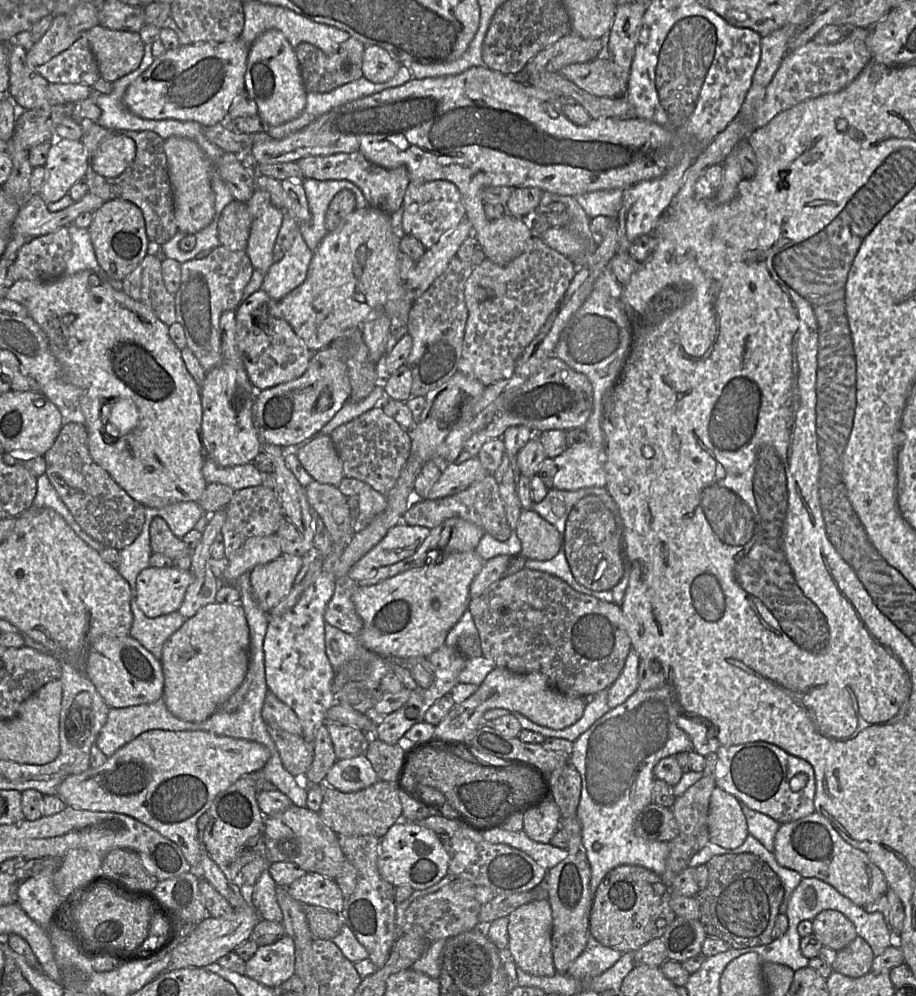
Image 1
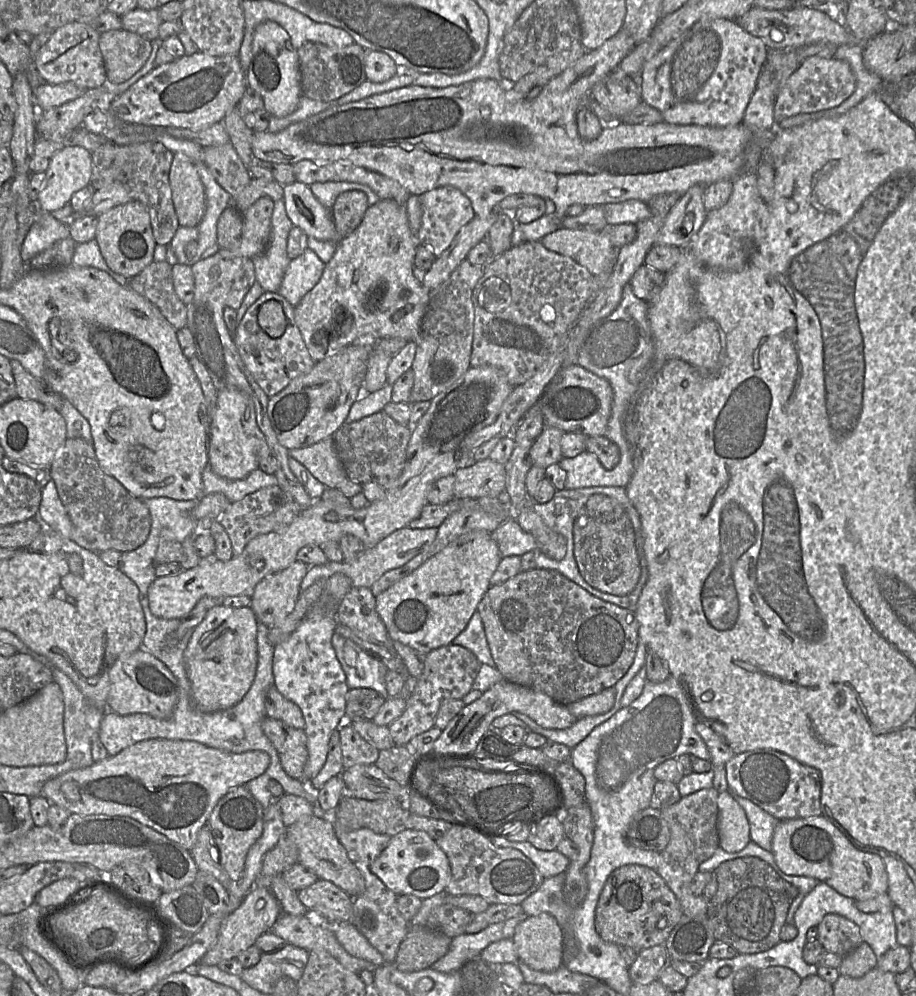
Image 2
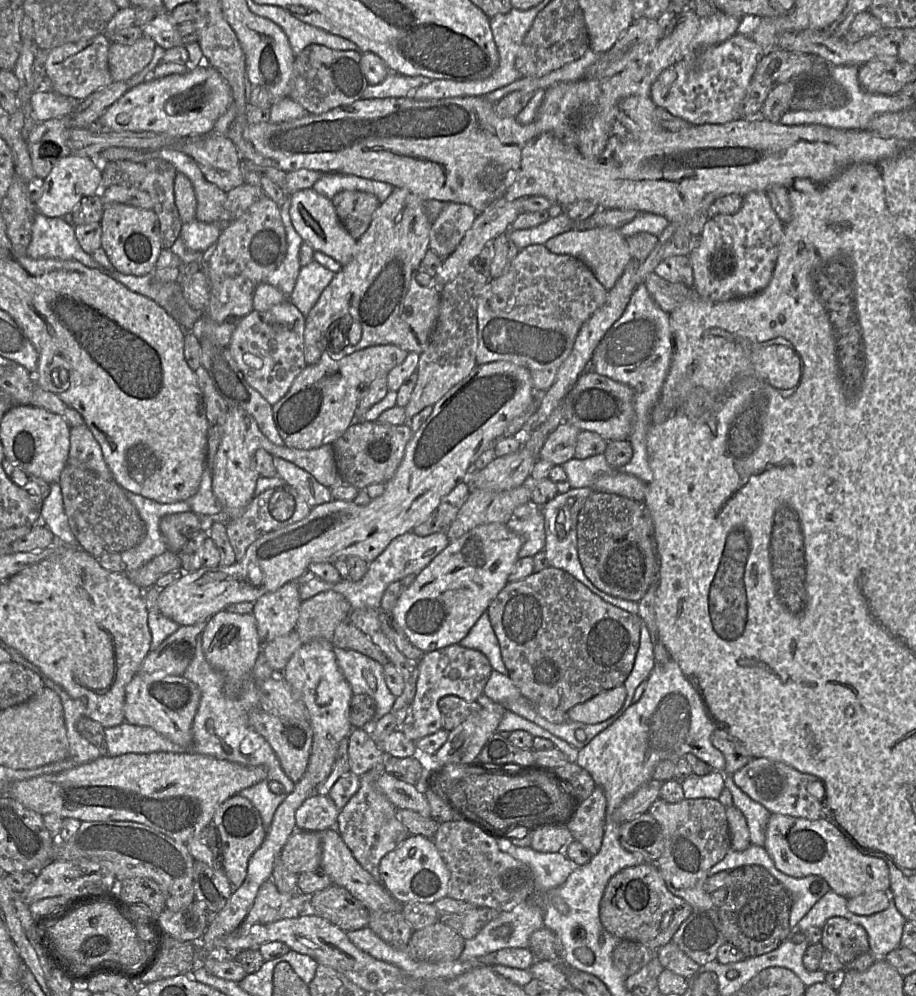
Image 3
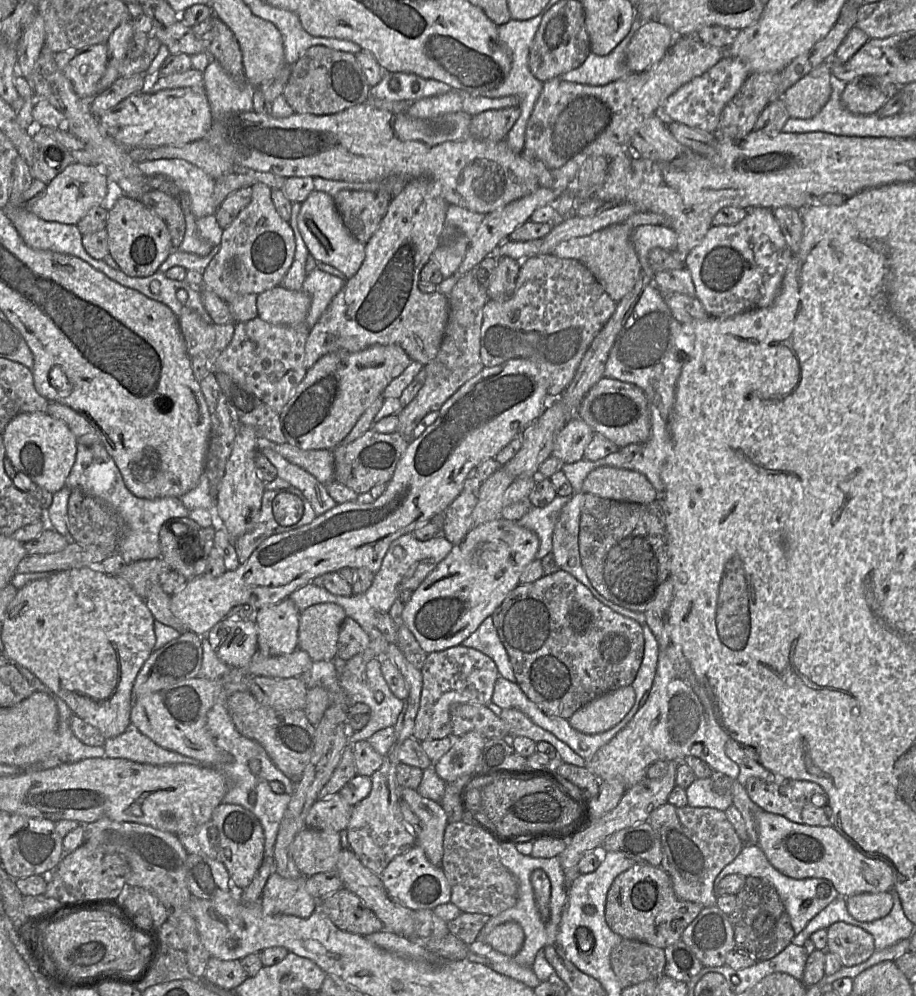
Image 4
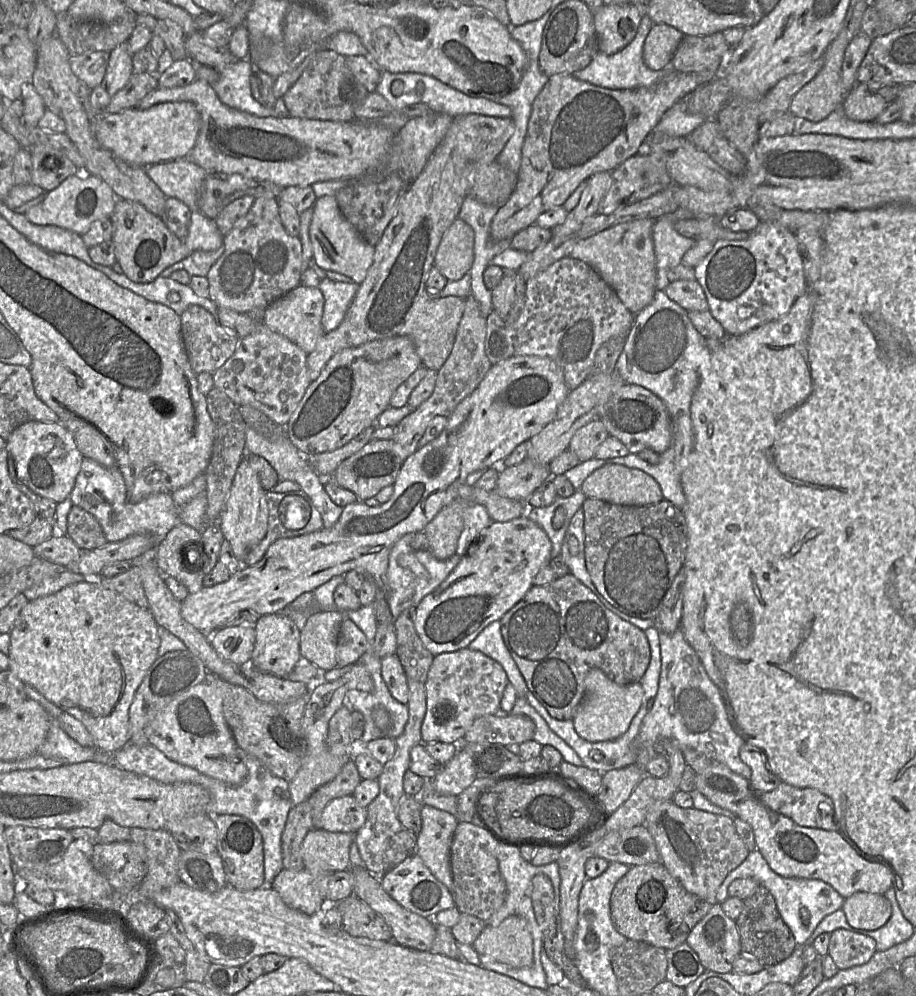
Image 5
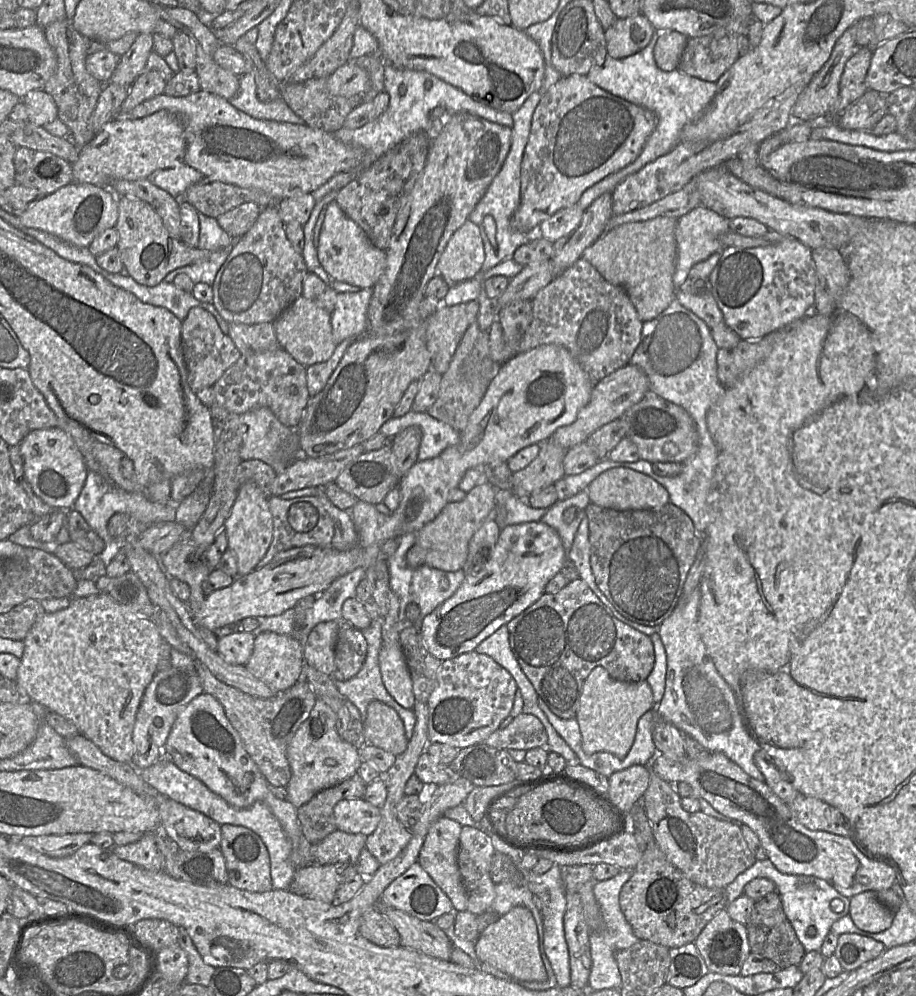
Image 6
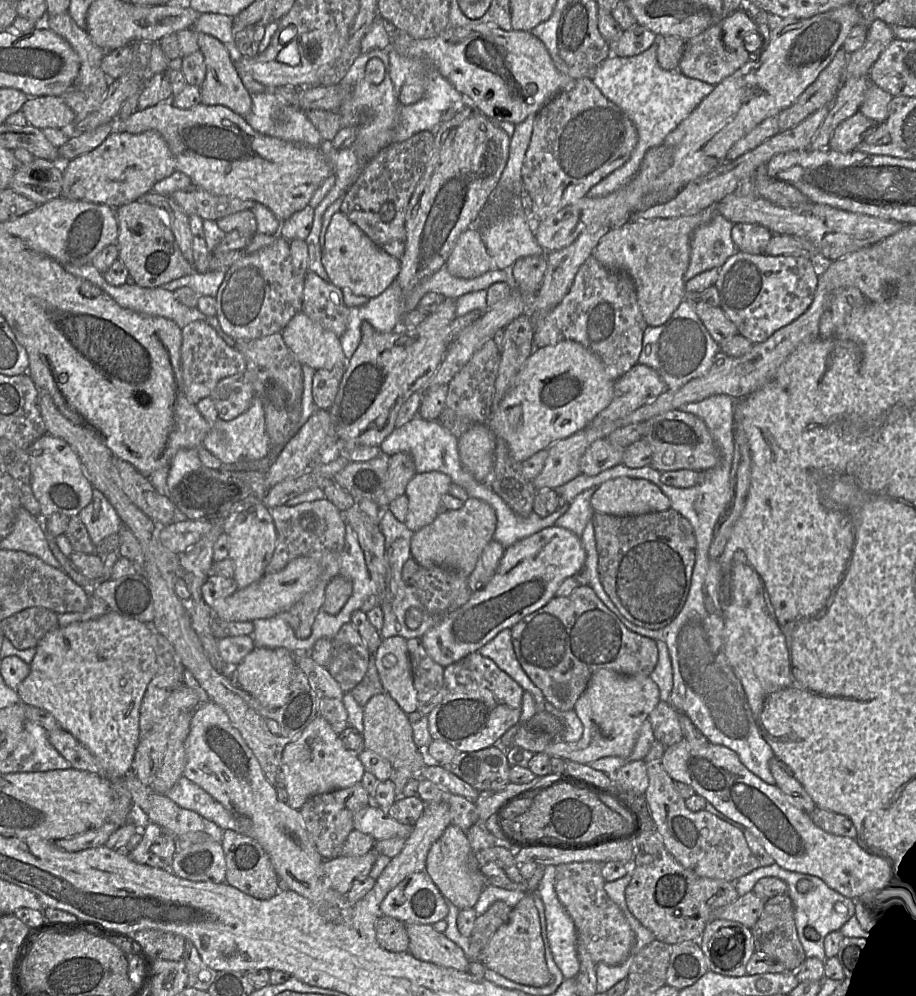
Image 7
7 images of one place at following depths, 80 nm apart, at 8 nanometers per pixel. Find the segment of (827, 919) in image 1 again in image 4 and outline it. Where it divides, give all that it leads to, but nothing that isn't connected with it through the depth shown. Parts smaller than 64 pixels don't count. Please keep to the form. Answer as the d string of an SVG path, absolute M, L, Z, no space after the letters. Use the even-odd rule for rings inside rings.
M835 922L826 931L826 950L835 955L842 966L858 965L875 951L873 936L858 926Z

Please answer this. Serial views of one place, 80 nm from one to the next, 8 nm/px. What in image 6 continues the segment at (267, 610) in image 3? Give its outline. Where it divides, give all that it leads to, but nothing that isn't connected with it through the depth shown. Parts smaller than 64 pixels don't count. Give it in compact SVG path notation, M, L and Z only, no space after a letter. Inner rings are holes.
M259 631L256 633L254 648L245 666L253 676L265 683L273 692L282 693L302 680L303 646L291 636Z

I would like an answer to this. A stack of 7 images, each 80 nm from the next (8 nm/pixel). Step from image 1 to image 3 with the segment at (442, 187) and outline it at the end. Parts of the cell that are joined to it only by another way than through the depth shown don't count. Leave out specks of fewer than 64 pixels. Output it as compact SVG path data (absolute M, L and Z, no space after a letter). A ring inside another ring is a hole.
M444 202L432 221L430 229L430 250L440 258L451 254L463 239L478 216L471 206L461 203Z

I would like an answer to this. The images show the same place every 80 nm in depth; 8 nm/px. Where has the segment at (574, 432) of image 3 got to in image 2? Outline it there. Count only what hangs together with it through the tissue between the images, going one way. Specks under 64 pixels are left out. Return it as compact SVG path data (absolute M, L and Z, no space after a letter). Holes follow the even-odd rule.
M545 428L531 446L529 452L531 464L545 469L563 459L561 438L564 433L556 428Z

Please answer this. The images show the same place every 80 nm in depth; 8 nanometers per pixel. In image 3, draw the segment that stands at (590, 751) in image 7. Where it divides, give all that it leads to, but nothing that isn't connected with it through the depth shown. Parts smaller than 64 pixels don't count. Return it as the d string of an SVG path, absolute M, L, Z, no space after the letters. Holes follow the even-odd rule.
M622 685L606 690L590 700L577 704L567 713L567 718L574 722L597 724L607 720L620 711L627 696L626 688Z

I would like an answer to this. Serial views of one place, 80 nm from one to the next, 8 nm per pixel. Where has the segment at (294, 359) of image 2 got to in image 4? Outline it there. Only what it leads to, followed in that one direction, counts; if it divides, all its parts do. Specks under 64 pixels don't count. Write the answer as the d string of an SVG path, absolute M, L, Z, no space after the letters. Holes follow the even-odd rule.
M259 316L249 321L238 321L234 324L229 345L210 361L211 372L221 371L230 375L279 414L305 377L305 342L308 330L307 324L281 326L266 322Z

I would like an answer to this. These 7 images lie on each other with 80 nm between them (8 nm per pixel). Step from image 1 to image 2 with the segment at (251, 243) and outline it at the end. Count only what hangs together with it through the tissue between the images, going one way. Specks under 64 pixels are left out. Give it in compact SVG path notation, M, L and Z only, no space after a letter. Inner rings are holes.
M283 198L275 201L271 217L271 234L269 245L263 254L252 259L254 264L255 280L266 292L278 293L284 274L290 264L291 259L287 254L287 239L293 226L294 225L286 213Z

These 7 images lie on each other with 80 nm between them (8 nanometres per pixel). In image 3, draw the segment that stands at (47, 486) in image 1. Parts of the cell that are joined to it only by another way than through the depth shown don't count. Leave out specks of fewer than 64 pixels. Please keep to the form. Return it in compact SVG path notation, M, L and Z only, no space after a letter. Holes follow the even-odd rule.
M59 482L51 484L50 494L43 501L41 516L57 539L69 544L79 543L70 528L68 516L65 513L63 494Z

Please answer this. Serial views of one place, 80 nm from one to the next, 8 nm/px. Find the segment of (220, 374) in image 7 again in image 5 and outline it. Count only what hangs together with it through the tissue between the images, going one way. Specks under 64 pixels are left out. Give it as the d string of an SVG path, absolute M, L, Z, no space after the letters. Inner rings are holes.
M191 305L179 317L184 348L195 374L212 374L233 355L239 339L233 332L221 326L208 310Z

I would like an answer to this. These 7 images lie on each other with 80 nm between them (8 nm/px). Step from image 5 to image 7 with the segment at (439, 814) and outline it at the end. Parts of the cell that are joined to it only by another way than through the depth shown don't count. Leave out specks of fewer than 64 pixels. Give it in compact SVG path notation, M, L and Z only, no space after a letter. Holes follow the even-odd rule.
M450 824L442 836L431 846L426 859L425 872L442 895L460 910L474 908L488 884L465 832L453 824Z

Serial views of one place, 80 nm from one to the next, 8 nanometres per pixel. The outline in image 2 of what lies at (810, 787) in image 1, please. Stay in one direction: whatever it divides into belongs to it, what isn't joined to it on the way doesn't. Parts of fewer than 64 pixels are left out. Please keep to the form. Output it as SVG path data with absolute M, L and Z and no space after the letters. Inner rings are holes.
M772 749L735 754L726 762L725 772L728 791L750 800L778 820L809 818L822 814L819 771L787 754Z

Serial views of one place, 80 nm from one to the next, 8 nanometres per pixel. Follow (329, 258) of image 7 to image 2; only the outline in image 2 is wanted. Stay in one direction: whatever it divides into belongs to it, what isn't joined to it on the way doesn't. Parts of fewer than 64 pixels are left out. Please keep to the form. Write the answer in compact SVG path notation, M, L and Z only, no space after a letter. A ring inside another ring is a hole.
M295 181L284 186L283 200L292 224L308 237L334 243L342 238L336 231L331 210L317 200L308 185Z

